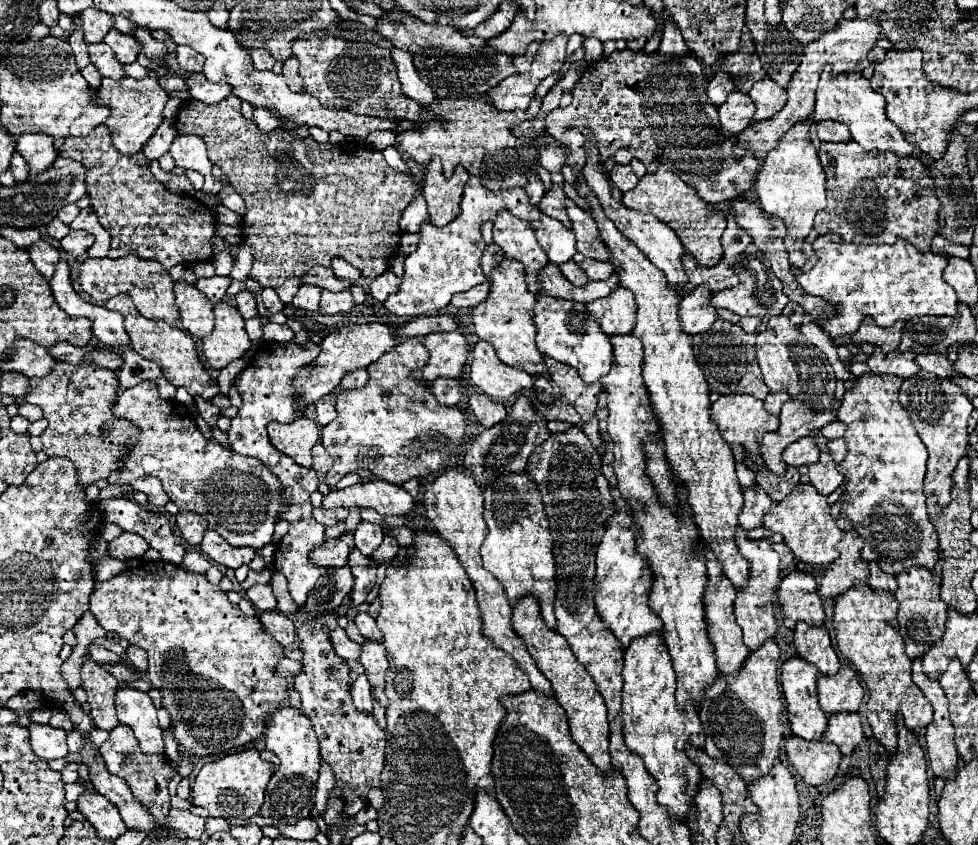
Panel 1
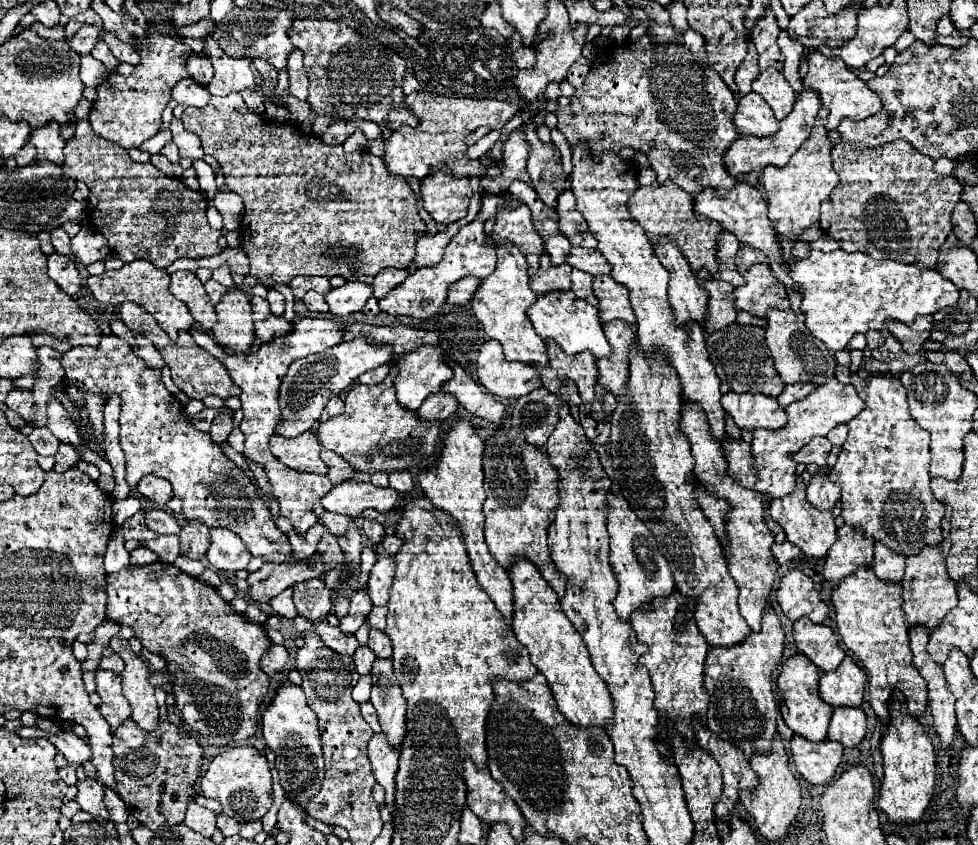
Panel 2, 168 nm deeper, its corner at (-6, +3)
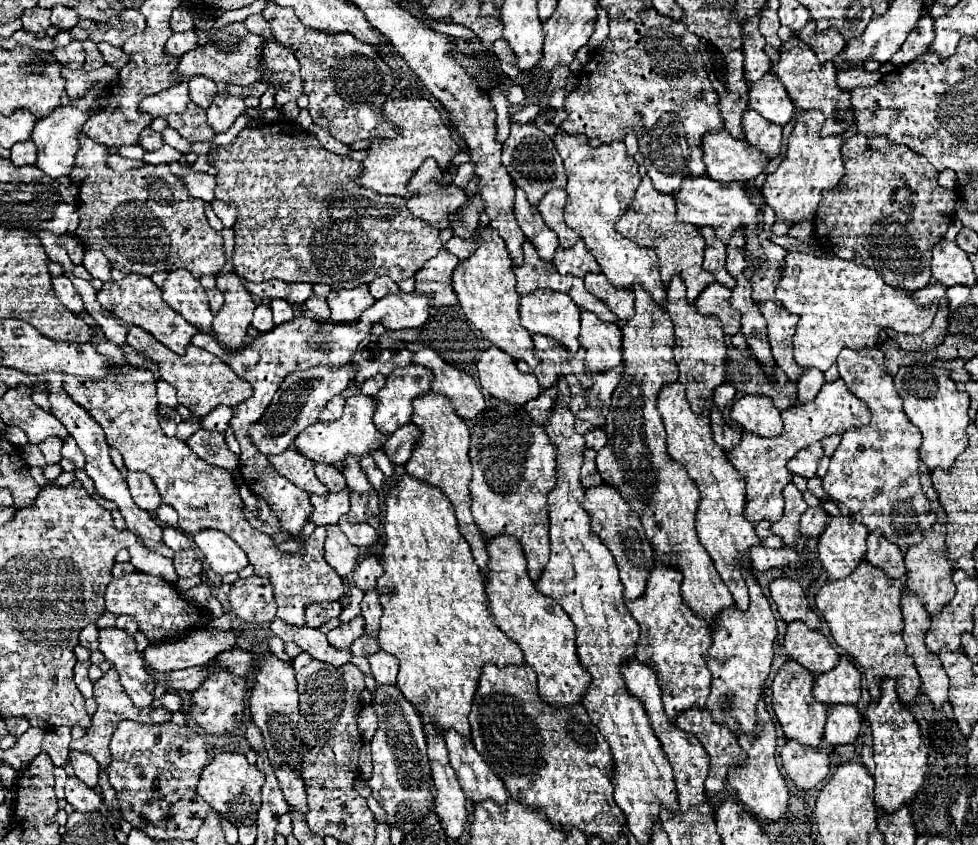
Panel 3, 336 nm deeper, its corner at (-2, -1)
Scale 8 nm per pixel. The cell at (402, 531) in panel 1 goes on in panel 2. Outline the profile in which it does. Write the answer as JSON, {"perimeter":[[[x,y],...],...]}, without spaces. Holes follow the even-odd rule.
{"perimeter":[[[387,534],[385,540],[379,544],[377,552],[385,552],[385,554],[395,554],[399,548],[401,548],[403,540],[399,540],[395,534]]]}

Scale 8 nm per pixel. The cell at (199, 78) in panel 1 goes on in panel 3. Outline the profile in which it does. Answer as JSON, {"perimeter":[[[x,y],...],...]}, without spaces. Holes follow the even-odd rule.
{"perimeter":[[[179,82],[173,88],[167,88],[155,96],[147,96],[141,100],[139,110],[147,112],[151,118],[167,116],[173,112],[183,112],[189,102],[189,92],[187,92],[187,82]]]}

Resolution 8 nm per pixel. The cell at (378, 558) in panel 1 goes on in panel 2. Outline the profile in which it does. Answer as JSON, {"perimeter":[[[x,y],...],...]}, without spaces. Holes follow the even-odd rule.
{"perimeter":[[[381,554],[371,570],[369,576],[369,596],[375,606],[385,606],[389,600],[389,588],[393,584],[393,570],[395,570],[395,560],[393,556]]]}

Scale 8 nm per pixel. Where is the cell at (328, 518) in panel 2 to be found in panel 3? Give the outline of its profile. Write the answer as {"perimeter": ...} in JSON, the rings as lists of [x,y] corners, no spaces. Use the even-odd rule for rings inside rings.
{"perimeter":[[[337,524],[327,526],[325,540],[325,560],[335,568],[341,578],[347,578],[357,566],[357,548],[349,544]]]}

